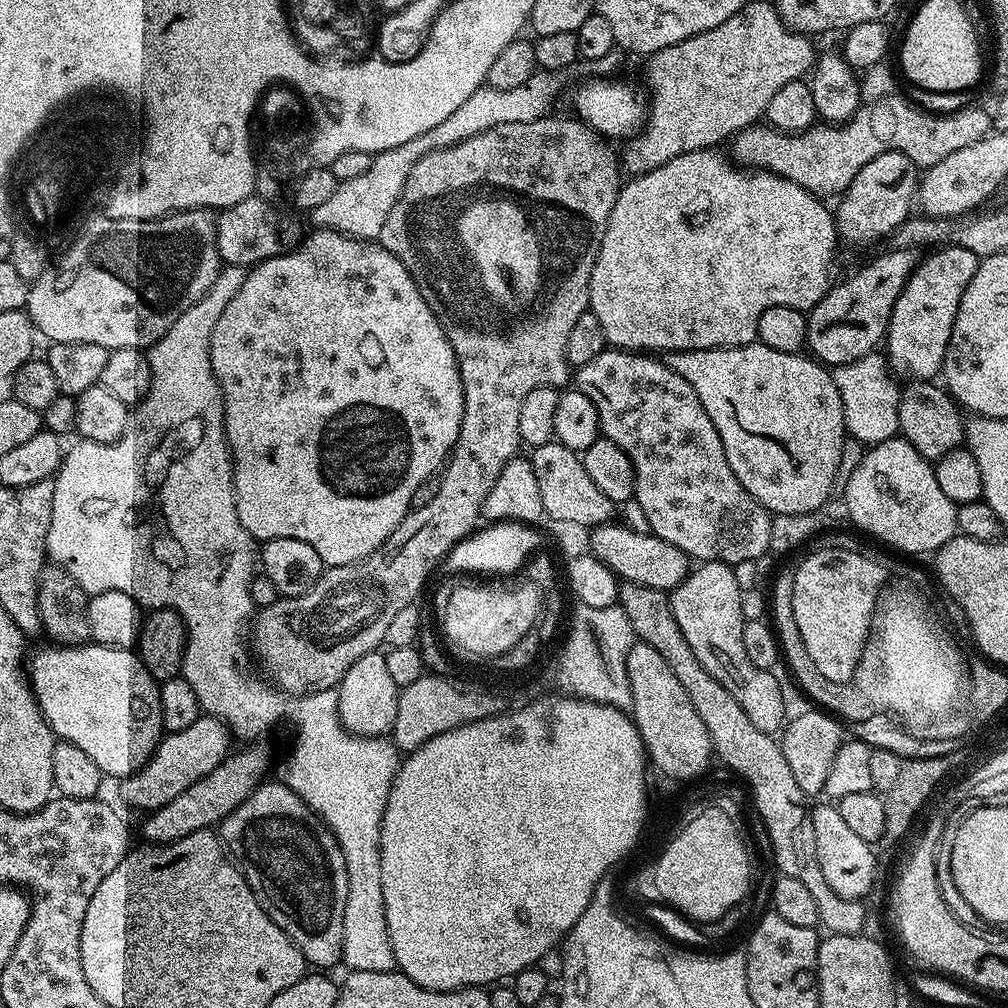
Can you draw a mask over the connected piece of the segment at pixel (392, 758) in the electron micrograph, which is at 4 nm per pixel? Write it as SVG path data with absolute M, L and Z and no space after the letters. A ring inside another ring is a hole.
M230 264L221 267L218 278L214 278L210 290L206 290L206 294L202 294L202 298L198 302L194 302L194 306L190 306L190 310L183 312L178 318L178 322L174 322L174 326L170 326L170 330L165 336L158 343L152 345L148 352L148 361L152 367L152 389L149 390L148 397L141 404L137 404L131 409L128 425L122 438L118 438L118 442L103 444L80 438L77 439L78 442L73 448L69 447L65 451L64 460L60 463L60 469L56 471L54 477L54 506L50 514L46 556L51 563L58 565L59 568L65 568L70 574L70 578L74 578L74 582L78 582L78 586L82 586L82 590L86 593L121 592L134 598L141 609L169 608L177 612L182 618L186 633L182 665L183 678L186 682L190 682L194 694L198 694L201 713L218 718L223 724L228 725L233 737L241 736L244 742L259 741L264 738L260 736L266 735L275 724L280 724L283 720L289 720L296 727L296 741L292 744L292 753L285 758L278 780L290 790L294 790L294 794L298 794L298 798L302 798L302 802L306 802L306 806L310 806L310 810L315 812L320 817L320 821L336 835L336 840L344 852L346 870L348 871L348 893L346 894L346 914L344 915L343 967L346 966L345 969L353 972L390 972L396 968L396 959L394 950L390 946L390 934L386 930L386 906L382 902L380 839L382 838L382 814L386 810L392 783L402 763L402 753L391 739L383 736L355 736L353 732L347 732L340 725L336 688L311 692L309 696L290 696L286 692L281 692L275 684L267 679L264 679L265 681L255 680L251 670L248 669L250 644L246 637L249 635L250 621L254 616L251 586L253 577L258 572L258 544L242 526L242 522L238 522L234 474L232 473L232 452L228 448L228 439L224 433L224 396L220 393L220 384L216 381L210 362L210 338L214 334L214 326L218 322L218 318L222 318L222 310L226 310L226 306L230 306L230 298L234 298L234 294L238 294L238 286L242 286L245 275L245 269L241 265Z

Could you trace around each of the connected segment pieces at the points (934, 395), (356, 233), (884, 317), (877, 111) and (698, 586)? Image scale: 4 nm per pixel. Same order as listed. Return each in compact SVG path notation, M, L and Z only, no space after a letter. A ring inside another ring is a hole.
M932 380L908 382L900 388L898 426L899 435L910 442L910 446L914 446L914 450L918 450L922 458L933 462L941 460L965 443L961 409L947 391Z
M537 70L525 84L514 86L514 90L494 90L487 86L474 90L474 94L470 94L470 98L462 102L464 116L450 114L442 122L438 122L440 132L432 132L432 142L422 140L424 148L394 146L385 152L375 153L365 172L349 180L339 181L334 194L326 202L311 208L313 225L341 232L344 236L353 236L355 240L375 241L382 234L382 225L386 223L394 202L398 202L410 178L410 172L423 156L436 148L449 148L466 138L474 138L474 134L482 134L482 130L506 126L506 122L534 122L542 119L555 109L552 107L564 88L564 78L558 72Z
M893 247L891 251L874 257L865 268L858 269L841 284L840 281L833 283L832 289L807 313L806 344L809 349L812 347L811 355L819 363L837 366L854 362L881 347L888 335L894 302L898 302L898 294L902 294L918 263L917 249Z
M893 94L882 98L878 102L869 104L861 103L860 109L845 123L833 126L828 122L817 122L804 132L779 132L777 128L765 126L757 122L751 128L744 128L731 137L732 152L730 156L737 165L749 168L762 168L766 172L773 172L790 182L798 182L798 186L807 188L809 192L815 192L821 198L828 198L831 192L839 193L852 184L852 179L878 154L887 152L901 152L910 158L910 162L916 164L917 169L927 170L933 168L942 158L950 158L950 154L958 154L966 146L978 142L983 136L989 135L994 128L994 120L984 108L969 106L958 109L957 112L942 113L936 115L928 112L919 105L900 94Z
M710 560L693 567L677 588L671 589L670 603L674 622L678 622L678 630L682 630L682 638L690 642L690 650L694 650L694 658L702 662L702 666L730 694L734 694L738 706L746 710L746 718L758 726L758 730L779 733L786 723L784 716L784 692L776 681L776 672L758 670L746 650L742 646L742 626L745 618L742 614L740 587L734 582L733 565L720 564Z

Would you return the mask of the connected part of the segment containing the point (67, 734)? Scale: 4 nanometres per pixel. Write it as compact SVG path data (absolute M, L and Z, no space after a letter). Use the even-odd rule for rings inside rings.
M95 642L47 647L38 649L33 656L31 653L30 683L40 704L40 713L52 731L60 740L69 740L90 754L105 777L123 778L135 774L154 754L164 732L157 680L148 673L132 648L111 648Z

